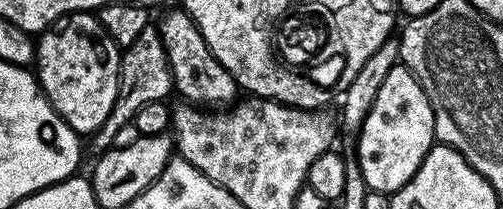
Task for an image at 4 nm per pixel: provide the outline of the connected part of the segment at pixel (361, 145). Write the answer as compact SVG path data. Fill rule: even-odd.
M399 65L388 73L364 125L356 132L356 139L358 168L364 173L364 181L371 191L399 191L416 169L420 169L424 157L436 143L434 114L420 81L416 81L407 67Z

